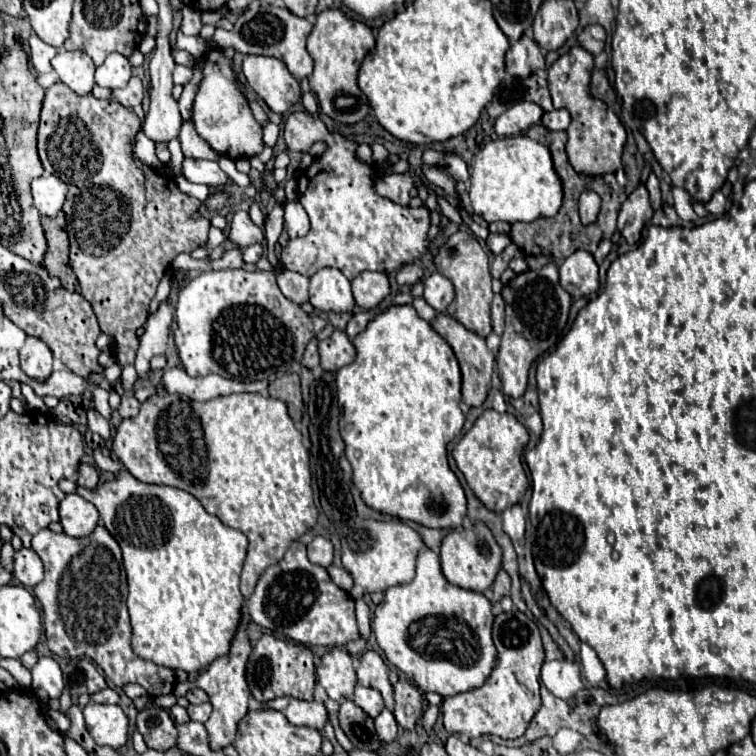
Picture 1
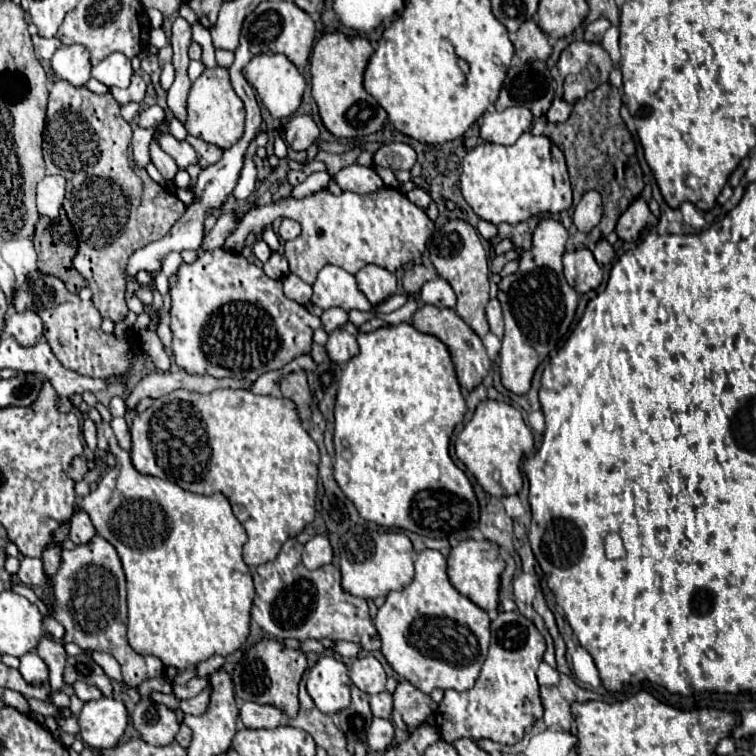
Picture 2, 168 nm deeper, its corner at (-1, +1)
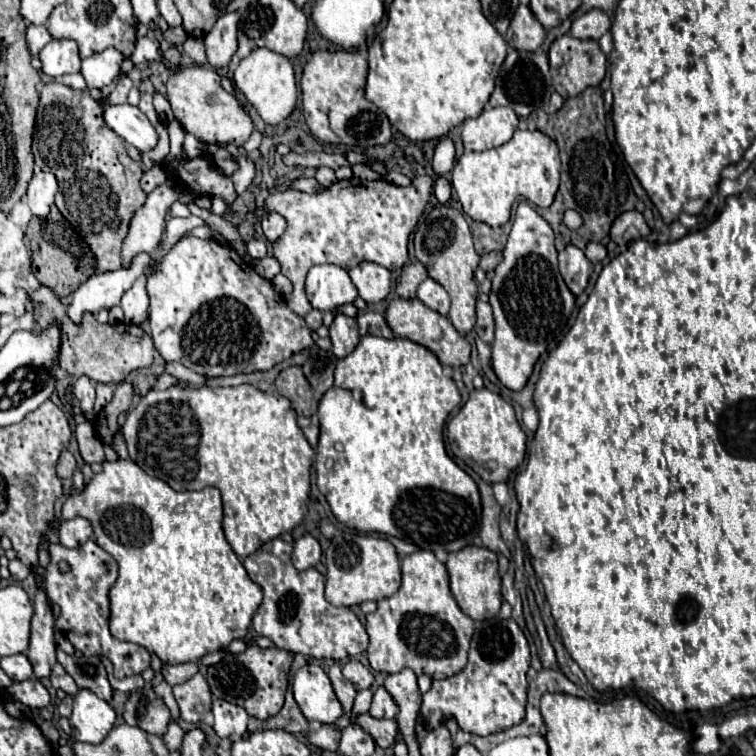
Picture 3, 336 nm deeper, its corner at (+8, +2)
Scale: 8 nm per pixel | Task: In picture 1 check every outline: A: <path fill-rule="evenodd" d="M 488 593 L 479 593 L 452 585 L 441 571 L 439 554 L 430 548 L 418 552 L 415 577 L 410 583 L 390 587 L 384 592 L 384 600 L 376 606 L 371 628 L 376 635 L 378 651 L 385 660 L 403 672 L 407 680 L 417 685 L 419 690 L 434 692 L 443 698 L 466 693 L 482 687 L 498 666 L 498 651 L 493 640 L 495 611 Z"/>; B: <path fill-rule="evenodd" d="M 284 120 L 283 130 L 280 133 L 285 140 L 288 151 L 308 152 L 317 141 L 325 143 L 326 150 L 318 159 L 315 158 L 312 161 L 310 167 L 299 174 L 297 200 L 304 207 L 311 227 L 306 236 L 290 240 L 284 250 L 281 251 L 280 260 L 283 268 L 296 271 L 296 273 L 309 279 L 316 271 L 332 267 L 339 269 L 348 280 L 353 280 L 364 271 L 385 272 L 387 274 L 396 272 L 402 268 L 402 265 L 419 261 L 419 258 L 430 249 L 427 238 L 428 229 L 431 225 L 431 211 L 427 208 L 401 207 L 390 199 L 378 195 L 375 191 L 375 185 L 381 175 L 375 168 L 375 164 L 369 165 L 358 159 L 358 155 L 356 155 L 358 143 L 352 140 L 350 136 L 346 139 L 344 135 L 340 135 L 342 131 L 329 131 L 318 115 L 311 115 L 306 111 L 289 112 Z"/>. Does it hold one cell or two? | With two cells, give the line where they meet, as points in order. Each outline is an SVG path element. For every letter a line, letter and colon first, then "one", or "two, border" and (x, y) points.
A: one
B: one

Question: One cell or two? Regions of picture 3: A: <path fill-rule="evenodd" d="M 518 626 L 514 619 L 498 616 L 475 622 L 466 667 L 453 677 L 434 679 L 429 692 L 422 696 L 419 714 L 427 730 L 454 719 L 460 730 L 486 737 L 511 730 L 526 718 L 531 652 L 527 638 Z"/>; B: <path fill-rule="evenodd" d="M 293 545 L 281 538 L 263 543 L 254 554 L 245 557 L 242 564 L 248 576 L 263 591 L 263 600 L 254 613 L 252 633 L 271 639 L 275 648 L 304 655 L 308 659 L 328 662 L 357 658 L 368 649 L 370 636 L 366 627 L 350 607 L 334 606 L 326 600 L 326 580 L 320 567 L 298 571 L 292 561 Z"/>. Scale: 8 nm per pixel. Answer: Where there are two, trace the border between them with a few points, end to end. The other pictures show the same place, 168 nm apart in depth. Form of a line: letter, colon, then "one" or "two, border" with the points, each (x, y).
A: one
B: one

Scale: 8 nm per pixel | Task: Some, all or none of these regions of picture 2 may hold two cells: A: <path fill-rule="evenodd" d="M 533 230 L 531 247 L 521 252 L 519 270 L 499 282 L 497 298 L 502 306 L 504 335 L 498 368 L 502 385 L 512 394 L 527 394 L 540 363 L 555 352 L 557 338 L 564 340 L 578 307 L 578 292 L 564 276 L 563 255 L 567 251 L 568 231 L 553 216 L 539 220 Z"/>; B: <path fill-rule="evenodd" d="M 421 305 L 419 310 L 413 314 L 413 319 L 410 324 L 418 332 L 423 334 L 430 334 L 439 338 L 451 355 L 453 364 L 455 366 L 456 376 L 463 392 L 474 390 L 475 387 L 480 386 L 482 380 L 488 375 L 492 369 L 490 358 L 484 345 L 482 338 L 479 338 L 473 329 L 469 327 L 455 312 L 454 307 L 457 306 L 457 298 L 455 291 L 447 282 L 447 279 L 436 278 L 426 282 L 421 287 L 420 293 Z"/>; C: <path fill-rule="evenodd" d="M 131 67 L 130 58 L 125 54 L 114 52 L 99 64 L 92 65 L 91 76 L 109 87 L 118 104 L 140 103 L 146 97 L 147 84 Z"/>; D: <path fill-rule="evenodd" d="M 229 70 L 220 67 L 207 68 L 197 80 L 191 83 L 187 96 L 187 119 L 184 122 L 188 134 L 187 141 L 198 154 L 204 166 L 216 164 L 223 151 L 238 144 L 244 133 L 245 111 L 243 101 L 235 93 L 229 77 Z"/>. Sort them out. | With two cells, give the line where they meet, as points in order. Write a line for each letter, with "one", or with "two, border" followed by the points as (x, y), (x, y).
A: one
B: two, border (421, 304), (423, 302), (439, 307), (453, 308)
C: two, border (134, 73), (130, 77), (127, 87), (111, 86), (109, 88)
D: two, border (191, 136), (213, 143), (224, 150)

